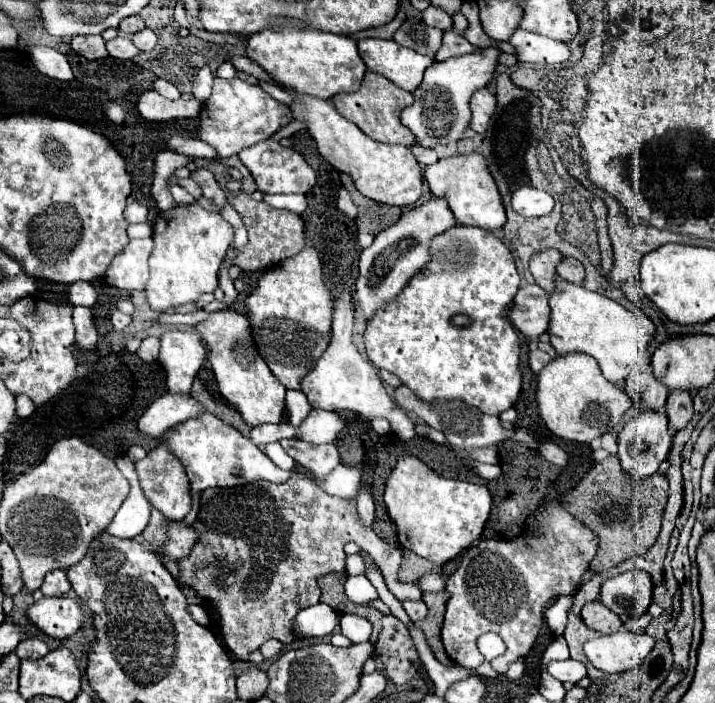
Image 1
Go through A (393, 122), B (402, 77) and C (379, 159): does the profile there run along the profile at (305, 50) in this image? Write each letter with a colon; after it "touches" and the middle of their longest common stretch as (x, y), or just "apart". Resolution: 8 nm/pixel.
A: touches (352, 91)
B: touches (361, 57)
C: touches (309, 95)

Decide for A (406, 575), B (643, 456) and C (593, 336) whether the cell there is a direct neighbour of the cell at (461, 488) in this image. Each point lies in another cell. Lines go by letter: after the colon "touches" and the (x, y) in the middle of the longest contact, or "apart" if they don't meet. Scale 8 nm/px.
A: touches (420, 556)
B: apart
C: apart

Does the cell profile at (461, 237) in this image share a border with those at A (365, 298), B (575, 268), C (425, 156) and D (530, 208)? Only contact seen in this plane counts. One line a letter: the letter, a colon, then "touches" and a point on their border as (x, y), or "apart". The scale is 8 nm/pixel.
A: touches (415, 274)
B: apart
C: apart
D: apart

